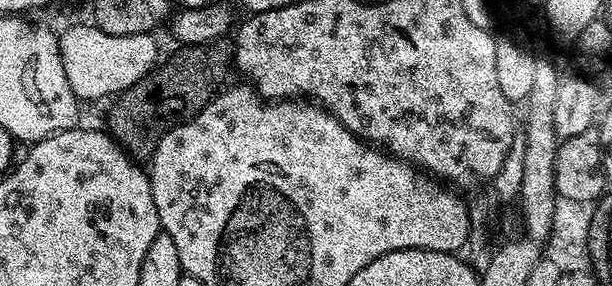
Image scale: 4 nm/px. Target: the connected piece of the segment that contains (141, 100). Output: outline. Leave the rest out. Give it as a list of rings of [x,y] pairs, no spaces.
[[[227,39],[205,42],[204,45],[183,45],[176,49],[167,62],[155,65],[139,82],[114,98],[109,132],[132,159],[151,158],[156,143],[168,129],[189,120],[206,107],[224,84],[227,68],[230,70],[233,65],[233,45]]]

